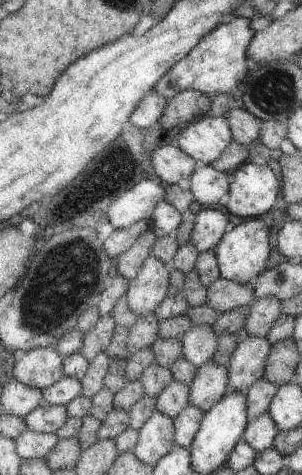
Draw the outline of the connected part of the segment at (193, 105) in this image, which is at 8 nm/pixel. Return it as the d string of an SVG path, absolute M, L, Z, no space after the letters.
M183 90L166 101L156 127L172 129L179 123L191 122L204 115L210 106L211 96L195 90Z

